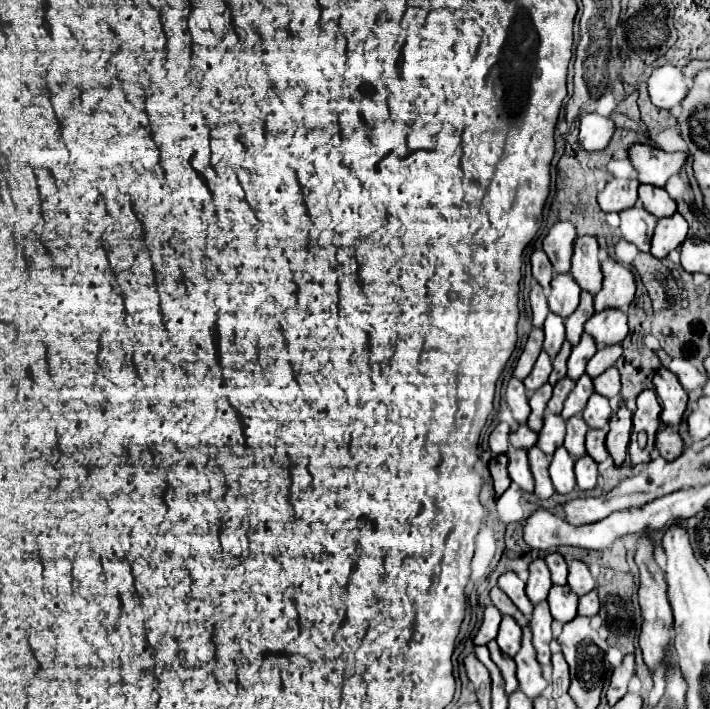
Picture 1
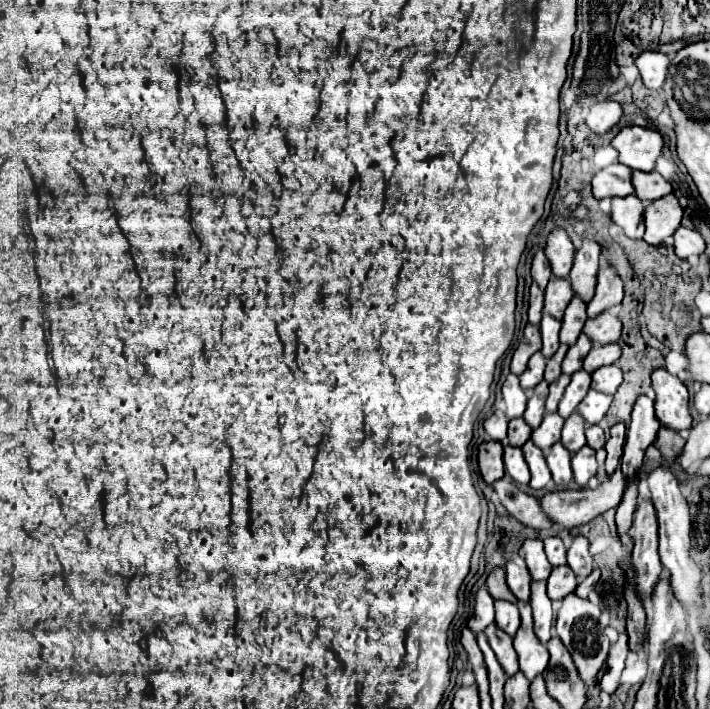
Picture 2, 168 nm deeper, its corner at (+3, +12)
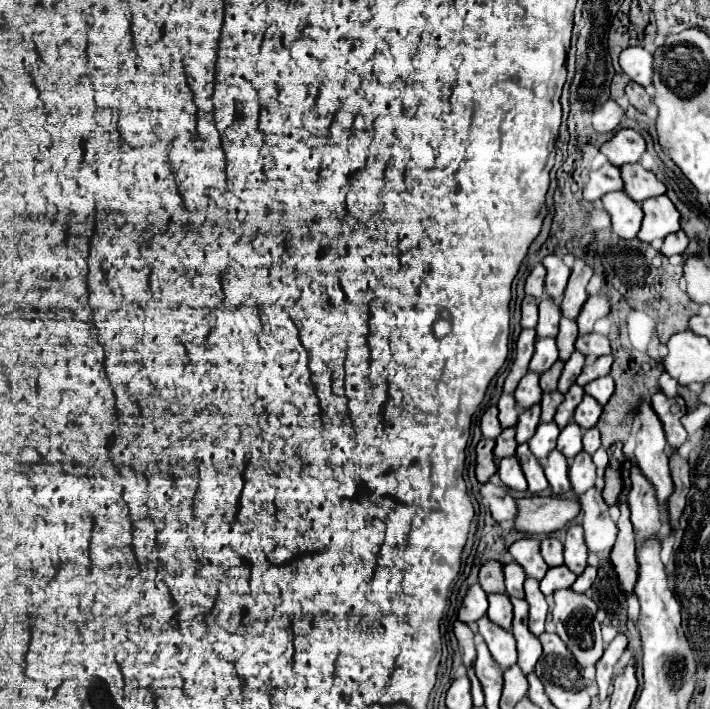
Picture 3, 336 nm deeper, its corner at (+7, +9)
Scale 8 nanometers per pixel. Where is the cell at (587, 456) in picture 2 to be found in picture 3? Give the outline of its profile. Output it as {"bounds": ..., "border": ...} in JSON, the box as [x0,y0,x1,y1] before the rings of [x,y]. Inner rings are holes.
{"bounds":[568,451,596,497],"border":[[[580,451],[572,461],[570,461],[570,471],[568,471],[572,491],[576,497],[584,495],[588,489],[594,487],[596,481],[596,465],[592,457],[586,451]]]}

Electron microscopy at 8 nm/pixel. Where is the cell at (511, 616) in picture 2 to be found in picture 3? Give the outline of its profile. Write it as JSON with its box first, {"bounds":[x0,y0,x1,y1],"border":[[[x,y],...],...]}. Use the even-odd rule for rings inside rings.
{"bounds":[488,595,512,629],"border":[[[488,595],[488,617],[504,627],[504,629],[510,629],[512,627],[512,603],[510,603],[510,597],[508,595]]]}

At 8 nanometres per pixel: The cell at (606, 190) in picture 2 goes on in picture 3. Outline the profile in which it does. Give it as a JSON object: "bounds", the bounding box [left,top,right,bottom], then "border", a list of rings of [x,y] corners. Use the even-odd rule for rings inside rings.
{"bounds":[584,163,622,201],"border":[[[612,163],[602,165],[600,169],[590,173],[590,181],[584,187],[584,199],[586,201],[596,201],[604,197],[610,191],[620,191],[622,189],[622,179],[620,179],[620,169],[614,167]]]}

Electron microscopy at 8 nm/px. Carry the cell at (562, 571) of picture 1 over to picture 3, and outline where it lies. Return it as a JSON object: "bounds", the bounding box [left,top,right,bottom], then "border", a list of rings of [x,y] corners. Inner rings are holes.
{"bounds":[542,537,564,567],"border":[[[544,537],[542,539],[542,557],[544,561],[550,565],[550,567],[556,567],[556,565],[562,565],[564,559],[562,559],[562,543],[556,539],[556,537]]]}

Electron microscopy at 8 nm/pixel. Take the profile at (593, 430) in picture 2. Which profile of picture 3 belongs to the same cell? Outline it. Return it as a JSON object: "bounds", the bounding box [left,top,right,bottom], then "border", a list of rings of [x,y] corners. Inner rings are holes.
{"bounds":[584,427,600,455],"border":[[[592,427],[592,429],[588,429],[584,433],[584,451],[590,453],[590,455],[594,455],[594,451],[598,447],[600,447],[600,431],[596,427]]]}

